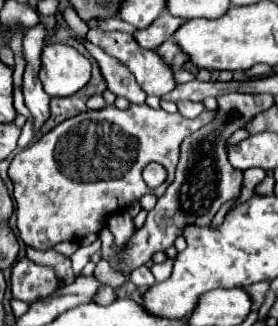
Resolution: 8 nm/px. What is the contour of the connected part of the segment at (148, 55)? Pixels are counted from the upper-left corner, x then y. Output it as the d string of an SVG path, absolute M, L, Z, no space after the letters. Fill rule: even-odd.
M91 29L87 33L87 41L91 41L93 45L101 47L107 55L119 59L137 79L137 83L141 85L141 89L147 93L147 95L165 95L165 93L171 93L171 89L177 87L175 83L175 73L173 69L161 59L161 55L153 49L143 49L133 35L129 33L121 33L121 31L111 31L111 33L105 33L105 31L99 31L99 29Z

